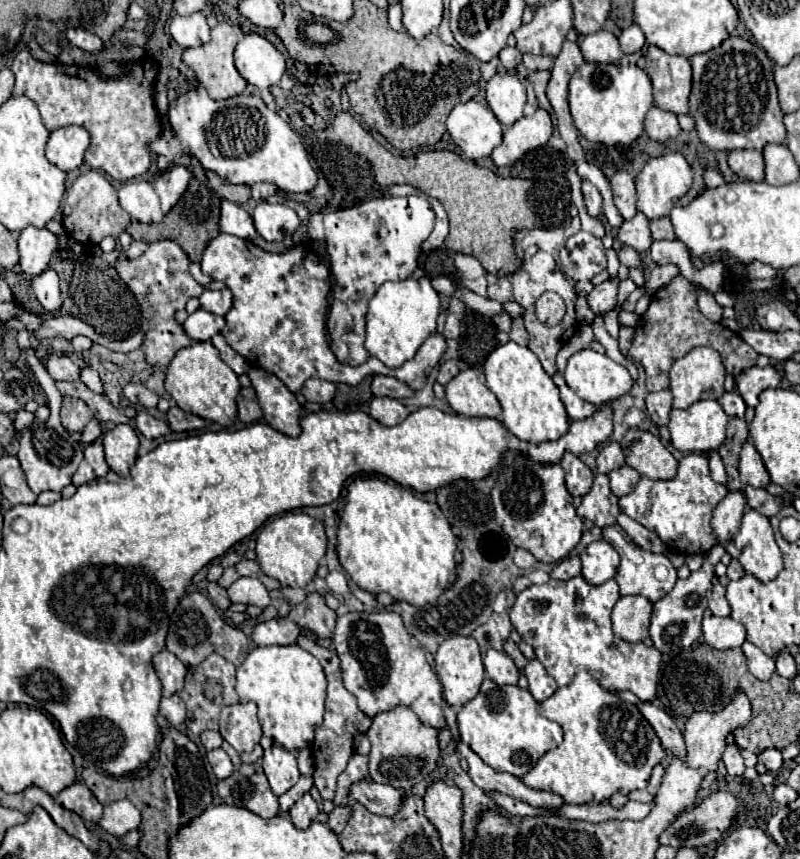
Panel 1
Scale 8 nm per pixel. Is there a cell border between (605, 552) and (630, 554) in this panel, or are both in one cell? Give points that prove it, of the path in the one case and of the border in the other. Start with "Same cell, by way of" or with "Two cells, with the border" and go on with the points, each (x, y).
Two cells, with the border (603, 538), (615, 547), (621, 558), (621, 564), (617, 569), (615, 578)

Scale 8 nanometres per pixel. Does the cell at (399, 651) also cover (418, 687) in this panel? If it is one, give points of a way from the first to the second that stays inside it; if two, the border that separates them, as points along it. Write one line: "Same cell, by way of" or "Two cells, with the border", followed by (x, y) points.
Same cell, by way of (408, 669), (409, 689)

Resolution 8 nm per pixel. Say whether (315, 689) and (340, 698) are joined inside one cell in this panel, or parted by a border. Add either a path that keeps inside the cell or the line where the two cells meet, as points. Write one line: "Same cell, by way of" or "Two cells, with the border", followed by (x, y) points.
Two cells, with the border (297, 644), (319, 660), (328, 681), (324, 704), (324, 719), (315, 731), (314, 741), (312, 746), (309, 747)

